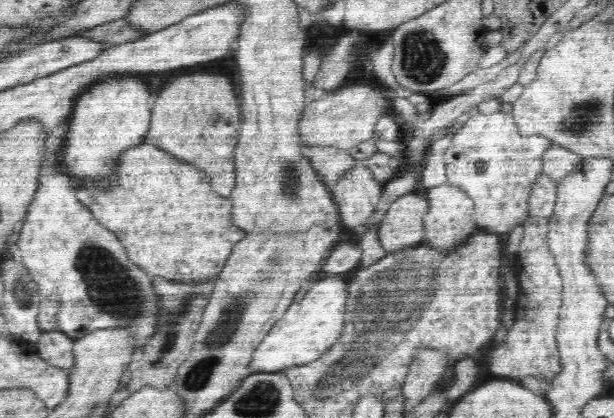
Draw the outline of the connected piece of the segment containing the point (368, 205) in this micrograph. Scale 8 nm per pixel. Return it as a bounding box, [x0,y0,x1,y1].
[330,161,384,231]

